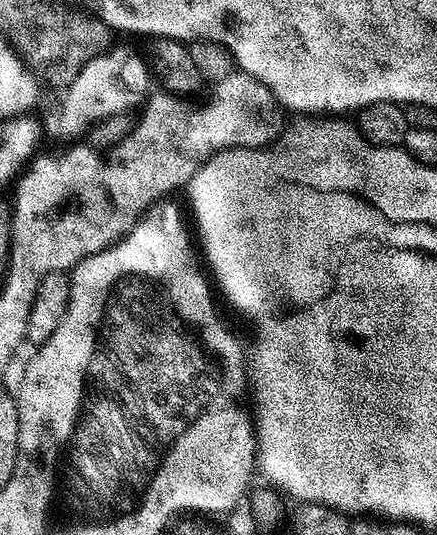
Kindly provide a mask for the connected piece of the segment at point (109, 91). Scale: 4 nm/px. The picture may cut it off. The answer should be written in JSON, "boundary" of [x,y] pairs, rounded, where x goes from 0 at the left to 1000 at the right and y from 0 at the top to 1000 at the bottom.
{"boundary":[[[291,86],[252,88],[238,101],[201,116],[183,131],[181,142],[151,163],[130,228],[137,250],[149,258],[192,252],[227,222],[293,211],[311,193],[325,196],[339,178],[341,135],[346,136],[339,114],[334,116],[314,95]]]}

